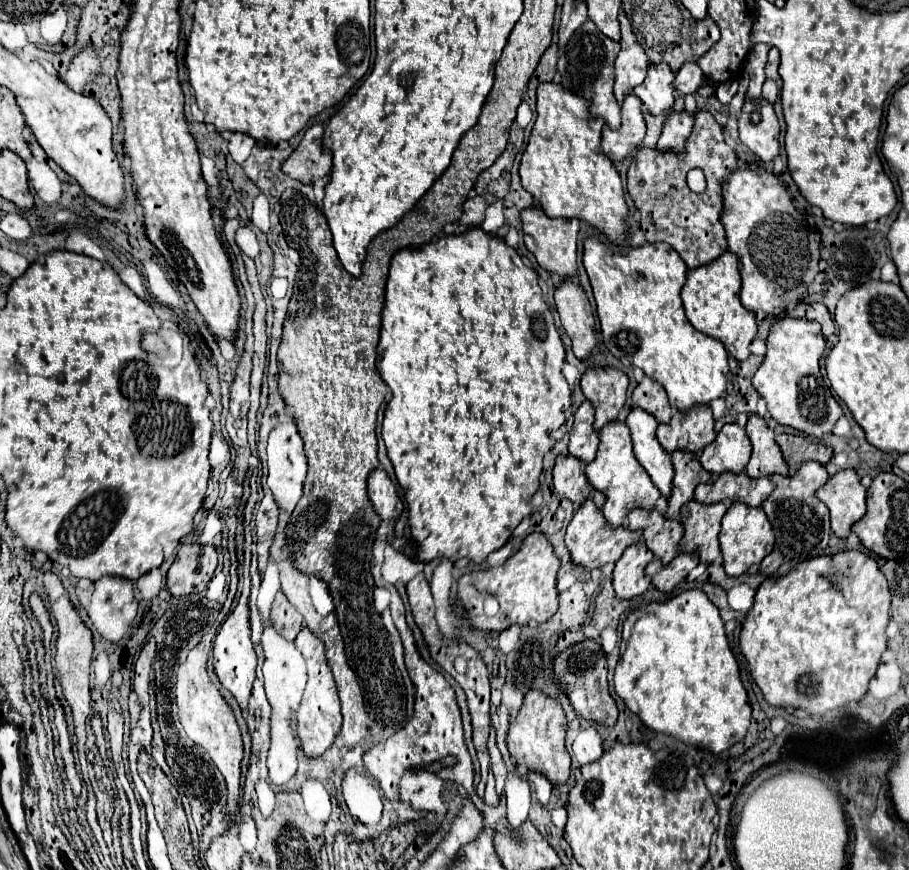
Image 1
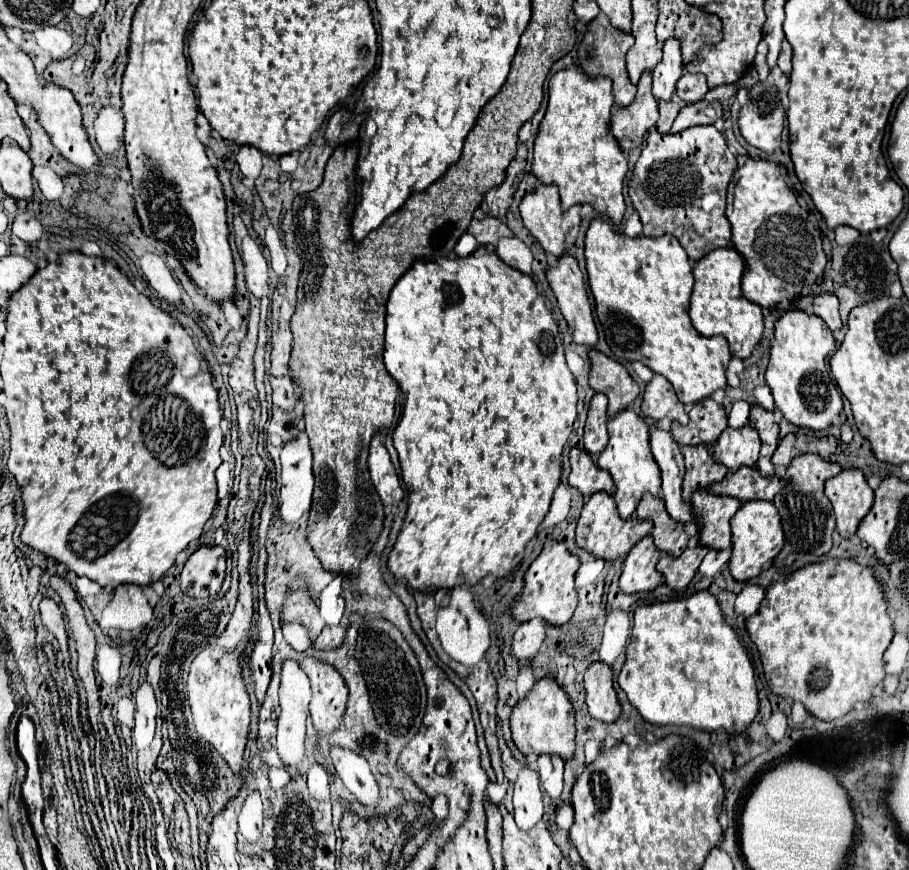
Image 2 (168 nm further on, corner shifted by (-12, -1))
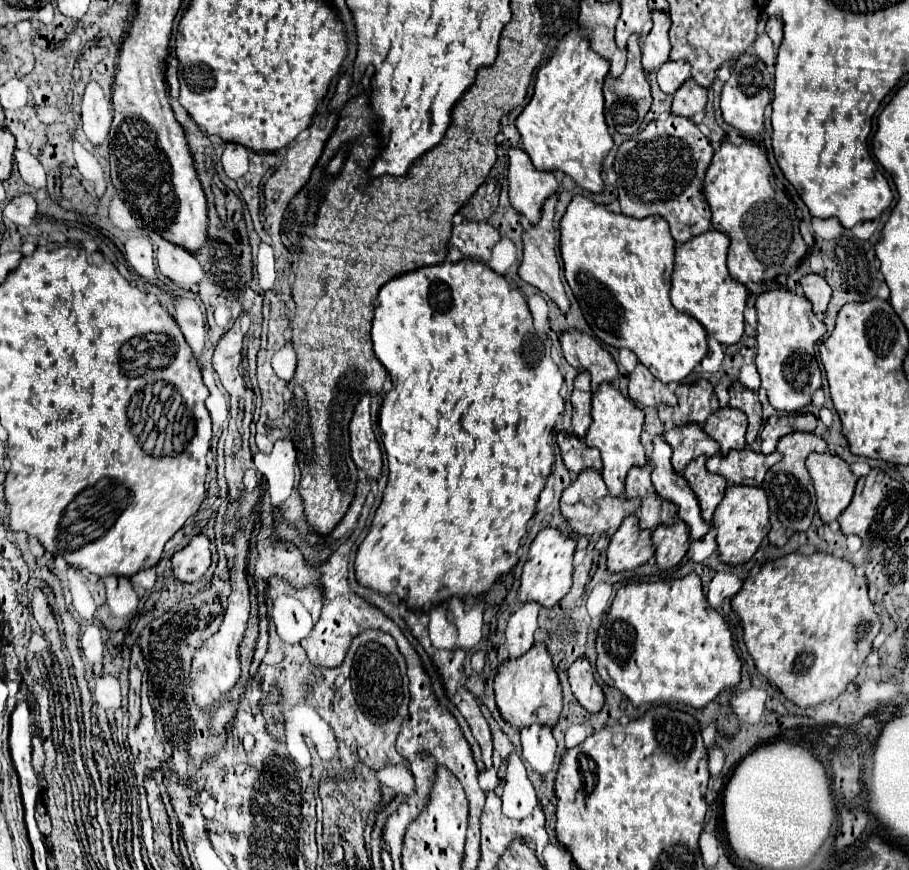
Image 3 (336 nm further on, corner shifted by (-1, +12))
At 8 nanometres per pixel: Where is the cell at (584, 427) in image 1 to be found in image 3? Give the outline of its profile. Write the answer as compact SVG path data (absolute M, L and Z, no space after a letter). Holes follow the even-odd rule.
M581 372L575 378L575 390L571 394L571 404L573 404L573 432L583 438L589 424L593 422L591 418L591 388L589 388L589 374Z

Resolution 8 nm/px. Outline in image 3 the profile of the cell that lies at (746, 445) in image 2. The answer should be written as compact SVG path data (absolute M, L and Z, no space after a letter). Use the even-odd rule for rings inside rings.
M721 408L709 416L703 430L719 442L721 456L725 456L729 450L745 448L747 416L737 408Z

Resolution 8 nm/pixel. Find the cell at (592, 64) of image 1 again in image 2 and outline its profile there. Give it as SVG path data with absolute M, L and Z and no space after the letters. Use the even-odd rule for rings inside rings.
M600 13L598 17L594 17L588 23L588 31L578 47L578 67L584 69L586 75L590 77L608 77L614 81L614 101L620 107L626 107L634 101L636 95L636 87L630 83L628 73L626 73L626 53L628 49L634 45L634 35L630 33L622 33L620 29L616 29L608 17L604 13Z

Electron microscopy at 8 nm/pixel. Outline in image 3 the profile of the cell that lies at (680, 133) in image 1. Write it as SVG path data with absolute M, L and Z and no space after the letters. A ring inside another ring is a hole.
M687 80L673 96L673 106L671 114L677 116L687 116L691 118L697 112L703 112L707 106L707 90L695 84L695 80Z

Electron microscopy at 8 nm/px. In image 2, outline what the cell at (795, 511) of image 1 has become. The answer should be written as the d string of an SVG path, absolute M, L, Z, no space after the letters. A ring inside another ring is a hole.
M800 455L790 461L790 467L786 469L786 487L776 493L774 505L782 517L784 533L788 543L792 545L796 555L814 555L822 557L832 547L832 531L836 529L834 523L834 511L830 507L828 497L824 495L824 483L838 475L842 467L838 463L824 461L816 455Z

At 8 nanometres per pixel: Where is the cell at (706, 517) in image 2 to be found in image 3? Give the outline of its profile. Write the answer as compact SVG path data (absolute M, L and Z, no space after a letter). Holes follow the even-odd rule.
M705 456L695 458L683 472L683 478L689 482L691 490L695 492L699 506L701 506L701 516L707 524L711 524L713 520L713 512L717 508L717 504L723 500L725 496L725 480L717 474L711 474L705 468Z

